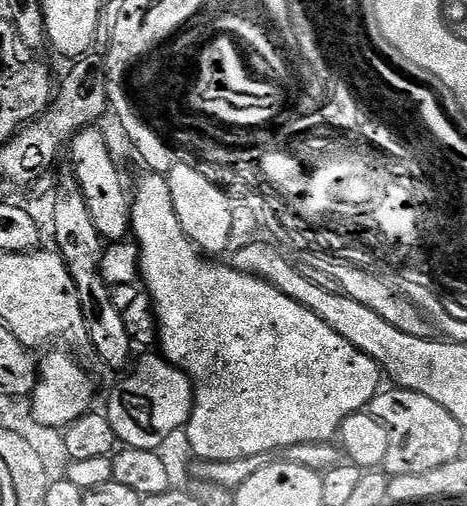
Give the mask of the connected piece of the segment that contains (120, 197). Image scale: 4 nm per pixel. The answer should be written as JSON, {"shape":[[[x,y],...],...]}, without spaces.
{"shape":[[[100,128],[80,129],[67,146],[69,161],[73,164],[71,175],[77,186],[83,191],[83,199],[87,203],[87,211],[91,211],[91,223],[95,223],[95,231],[109,243],[123,241],[131,233],[131,193],[125,190],[125,181],[117,170],[117,161],[109,154],[109,145],[100,133]]]}

